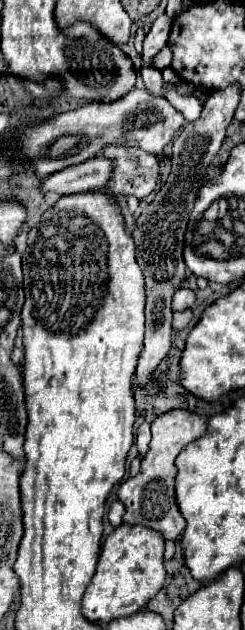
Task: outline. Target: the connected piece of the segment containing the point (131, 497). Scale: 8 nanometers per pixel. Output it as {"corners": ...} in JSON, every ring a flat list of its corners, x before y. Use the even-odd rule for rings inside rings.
{"corners":[[174,409,168,413,158,415,152,421,152,441,150,441,150,451,142,461,142,469,136,477,126,479,118,487,118,501,126,507,126,513,122,517,122,523,126,525,144,525,150,527,158,533,164,535,164,539,176,539,182,535,186,523,184,517,178,511,176,497,174,497,174,477,176,477,176,457,180,451,202,437,206,431,206,417,204,415,194,415,184,409]]}

